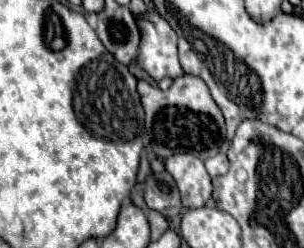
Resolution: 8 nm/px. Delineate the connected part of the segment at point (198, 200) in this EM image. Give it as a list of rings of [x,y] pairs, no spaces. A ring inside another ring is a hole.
[[[172,155],[164,161],[166,171],[176,179],[176,185],[182,195],[184,207],[204,207],[212,197],[212,179],[204,167],[204,161],[194,155]]]

